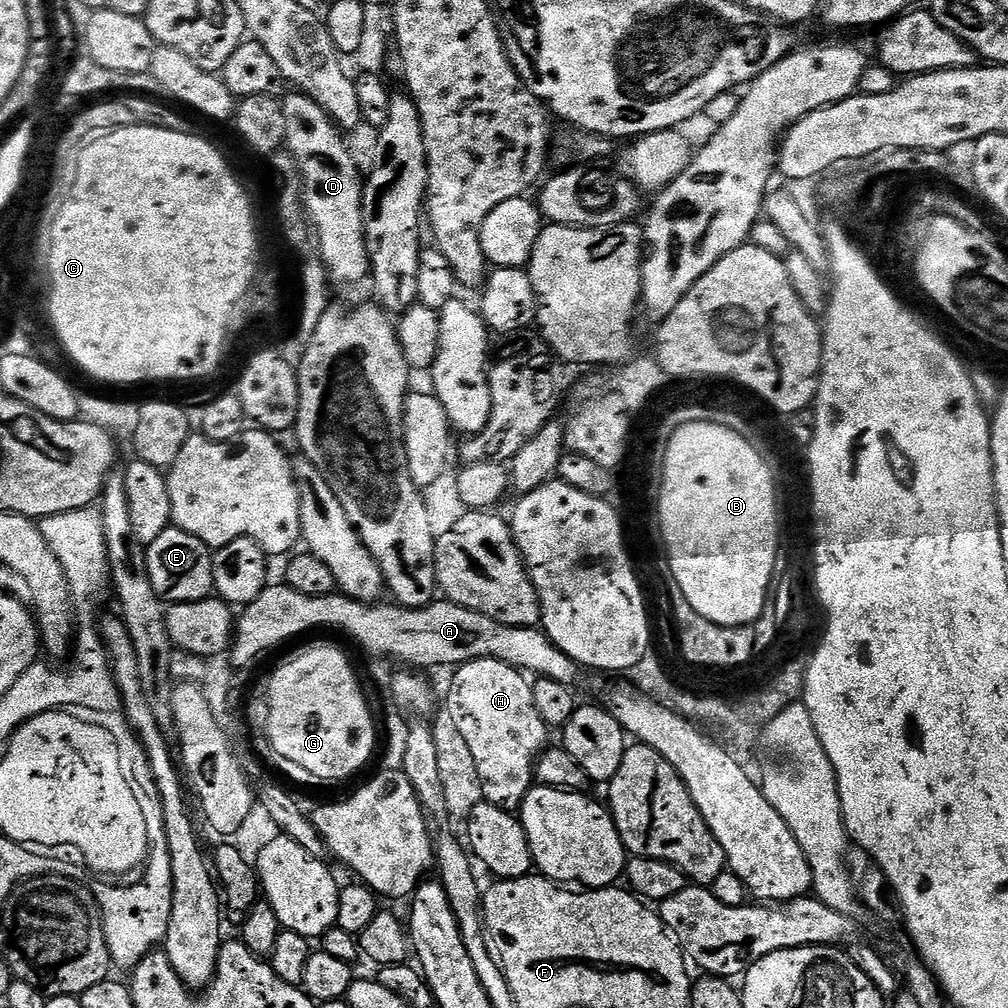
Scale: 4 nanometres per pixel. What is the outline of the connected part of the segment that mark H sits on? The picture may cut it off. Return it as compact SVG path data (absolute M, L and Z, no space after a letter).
M471 660L459 665L455 671L453 686L446 695L446 709L454 718L463 740L470 746L484 783L484 800L515 813L528 791L534 787L536 760L549 743L549 726L542 722L542 714L538 714L538 706L534 706L533 681L521 669L512 668L501 660Z

